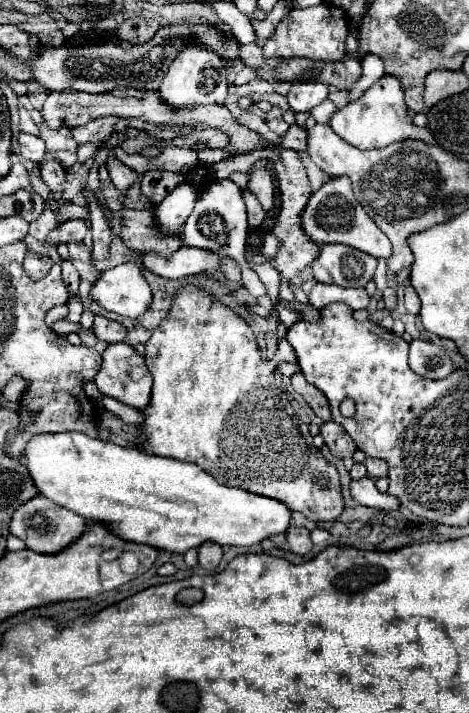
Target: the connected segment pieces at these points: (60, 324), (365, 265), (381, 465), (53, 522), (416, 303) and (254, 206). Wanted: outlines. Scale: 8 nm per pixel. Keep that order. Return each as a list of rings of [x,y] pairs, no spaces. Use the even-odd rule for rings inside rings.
[[[58,320],[58,322],[54,322],[54,324],[52,324],[52,330],[54,330],[56,334],[60,334],[60,336],[66,336],[66,334],[70,334],[72,332],[77,333],[80,328],[80,323],[70,324],[70,322],[66,322],[66,320]]]
[[[324,244],[312,264],[314,278],[344,288],[364,288],[376,270],[376,258],[344,244]]]
[[[356,452],[354,454],[354,460],[356,462],[362,462],[364,466],[366,466],[366,470],[368,470],[368,476],[374,476],[374,478],[382,478],[382,476],[386,476],[388,474],[388,464],[384,462],[384,460],[380,460],[380,458],[372,458],[372,456],[366,456],[364,452]]]
[[[36,496],[36,498],[32,498],[32,502],[26,502],[26,506],[20,506],[20,510],[16,510],[16,514],[12,516],[12,522],[10,522],[10,532],[14,536],[18,536],[20,540],[24,540],[26,546],[34,552],[58,554],[60,550],[74,544],[76,538],[80,538],[86,532],[86,526],[88,526],[86,518],[80,518],[76,512],[56,506],[54,502],[50,502],[44,496]]]
[[[412,286],[406,288],[404,300],[406,300],[406,310],[408,310],[410,314],[418,314],[418,312],[420,312],[420,298],[418,298],[418,294],[412,290]]]
[[[244,190],[244,202],[248,206],[248,224],[250,226],[260,226],[262,220],[264,220],[264,216],[266,216],[264,208],[256,200],[256,196],[252,192],[248,192],[248,190]]]

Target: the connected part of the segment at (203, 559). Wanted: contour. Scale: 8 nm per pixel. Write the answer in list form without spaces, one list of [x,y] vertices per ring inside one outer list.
[[[206,542],[204,546],[198,548],[198,560],[204,570],[214,570],[222,560],[222,548],[216,546],[214,542]]]

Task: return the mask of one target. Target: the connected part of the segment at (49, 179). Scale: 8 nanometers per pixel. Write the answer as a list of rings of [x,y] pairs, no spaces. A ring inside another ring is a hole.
[[[47,158],[42,162],[41,177],[51,191],[59,198],[62,195],[62,185],[66,180],[66,172],[56,159]]]

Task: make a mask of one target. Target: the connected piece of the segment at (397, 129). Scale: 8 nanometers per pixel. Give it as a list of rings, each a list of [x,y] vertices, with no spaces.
[[[382,76],[380,82],[376,82],[362,98],[356,102],[344,106],[338,110],[330,126],[340,134],[340,138],[348,140],[348,144],[360,148],[360,150],[372,150],[372,148],[384,148],[392,142],[400,142],[404,138],[424,138],[424,142],[436,142],[432,134],[428,134],[426,128],[416,128],[412,124],[412,118],[406,114],[406,102],[404,102],[404,90],[398,82],[398,78]]]

